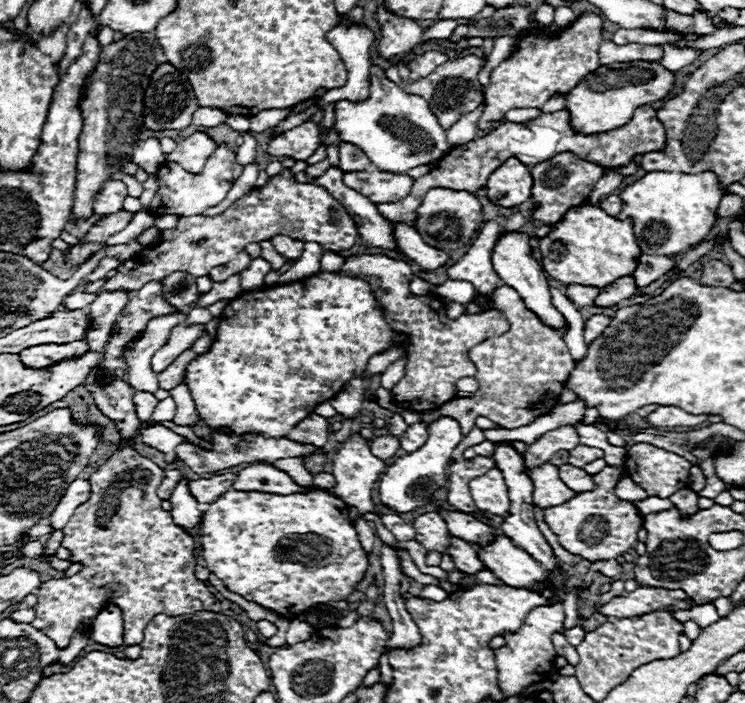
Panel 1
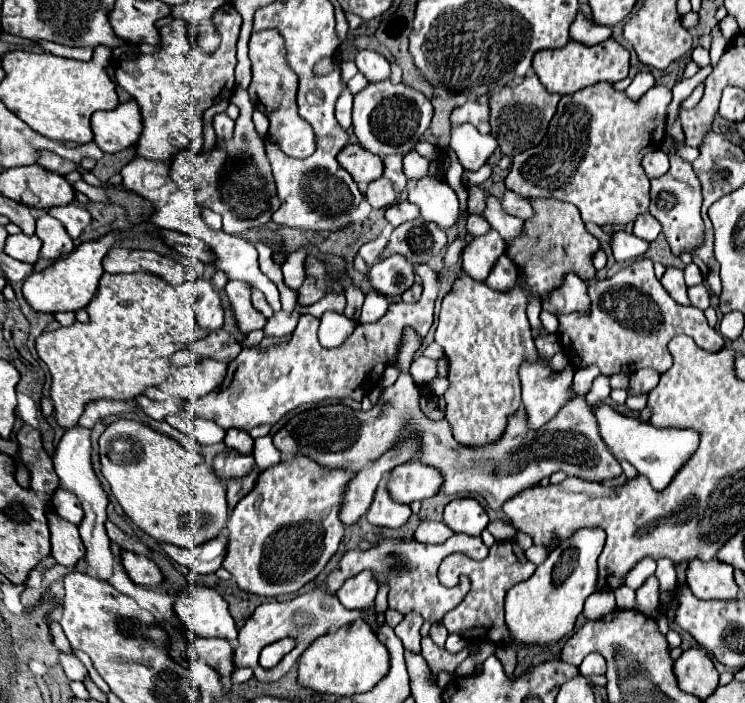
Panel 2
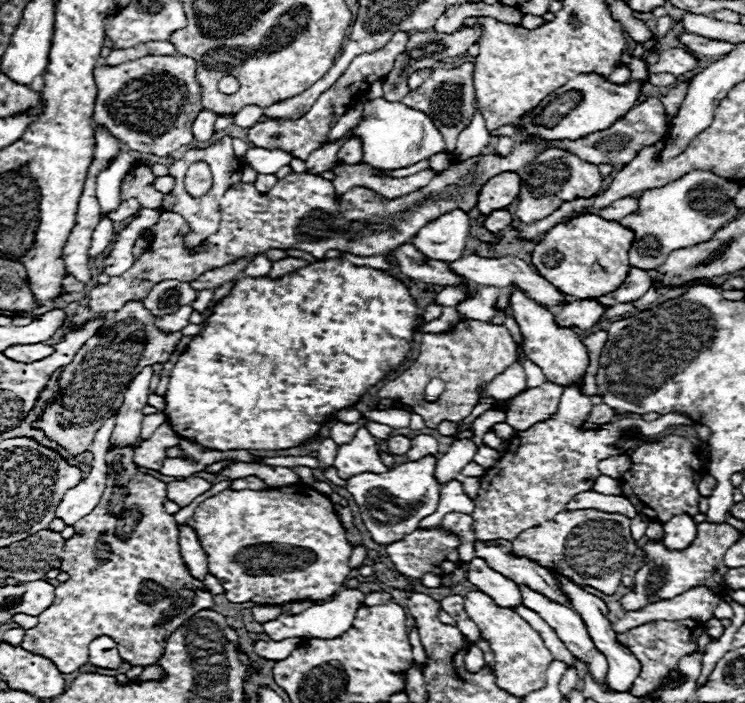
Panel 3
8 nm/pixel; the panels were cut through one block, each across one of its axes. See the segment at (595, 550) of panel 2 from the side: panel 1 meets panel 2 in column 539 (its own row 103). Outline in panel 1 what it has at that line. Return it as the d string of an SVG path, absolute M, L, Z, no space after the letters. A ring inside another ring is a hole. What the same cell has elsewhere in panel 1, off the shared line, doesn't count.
M632 62L632 64L608 64L600 66L592 76L586 76L566 96L572 126L582 134L608 132L624 126L638 106L662 100L674 86L674 72L666 70L660 62Z

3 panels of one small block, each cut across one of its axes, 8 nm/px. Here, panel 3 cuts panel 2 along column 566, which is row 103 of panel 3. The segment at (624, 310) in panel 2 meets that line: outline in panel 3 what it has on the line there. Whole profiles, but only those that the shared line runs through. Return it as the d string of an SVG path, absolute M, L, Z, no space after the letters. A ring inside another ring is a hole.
M396 32L392 36L392 40L382 50L356 56L350 62L350 68L340 76L340 80L332 88L328 88L328 92L324 92L316 100L316 104L304 116L300 116L300 120L266 120L266 122L258 122L256 126L252 126L248 130L248 142L252 146L256 146L256 148L284 150L284 152L294 154L300 160L306 160L310 156L310 152L318 150L328 140L330 128L334 128L338 118L344 112L348 112L348 102L362 98L372 82L382 80L392 70L392 64L396 60L396 56L406 50L406 42L408 42L408 34L406 32ZM274 134L278 134L278 138L272 138Z

